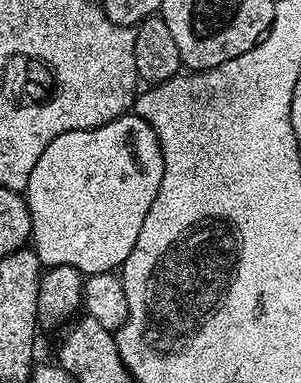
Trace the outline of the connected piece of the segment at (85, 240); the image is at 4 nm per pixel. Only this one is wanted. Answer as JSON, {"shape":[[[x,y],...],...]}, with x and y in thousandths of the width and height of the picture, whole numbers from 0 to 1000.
{"shape":[[[422,295],[329,332],[252,337],[239,347],[199,347],[199,358],[186,358],[186,368],[169,368],[159,389],[133,399],[133,420],[120,420],[80,501],[93,556],[106,567],[106,598],[100,601],[106,653],[123,661],[143,700],[236,695],[239,702],[266,708],[286,723],[329,718],[349,708],[389,710],[405,684],[425,671],[425,661],[439,661],[439,640],[452,640],[452,619],[465,619],[465,598],[478,598],[478,567],[492,567],[492,546],[505,546],[505,525],[518,525],[518,504],[532,493],[532,473],[542,462],[538,392],[525,376],[525,360],[498,319],[465,300]]]}

